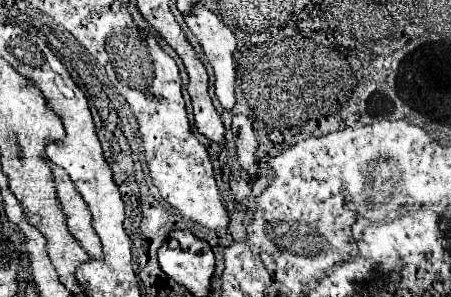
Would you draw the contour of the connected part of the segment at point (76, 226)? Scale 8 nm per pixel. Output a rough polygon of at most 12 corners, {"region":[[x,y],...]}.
{"region":[[57,165],[59,201],[69,231],[93,259],[103,257],[89,207],[69,175]]}

